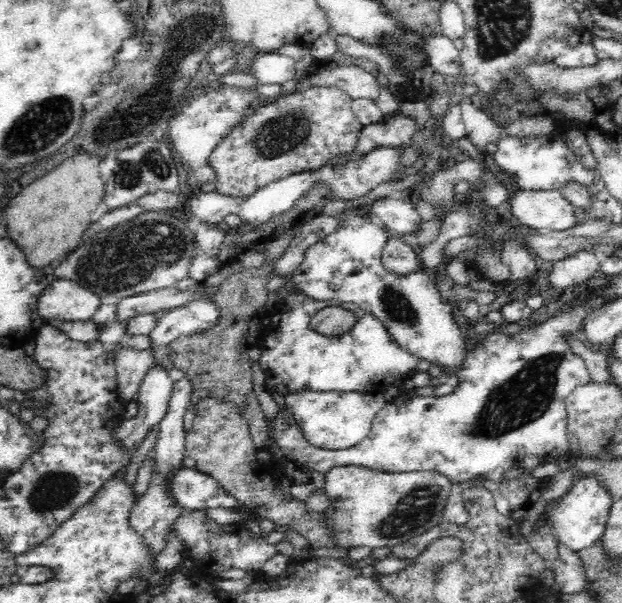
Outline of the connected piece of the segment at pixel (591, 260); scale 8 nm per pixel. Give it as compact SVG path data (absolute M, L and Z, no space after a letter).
M580 250L573 256L555 261L547 286L559 293L564 288L581 285L600 269L602 259L598 253Z

